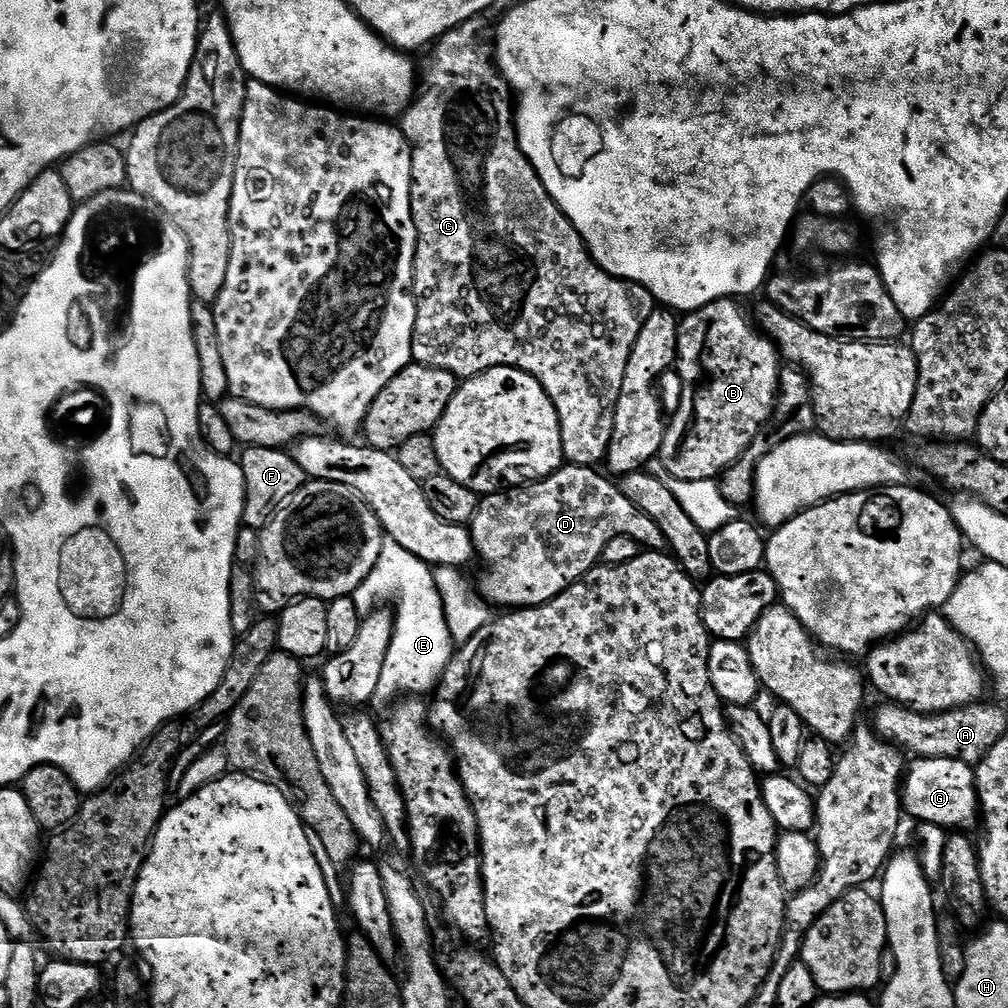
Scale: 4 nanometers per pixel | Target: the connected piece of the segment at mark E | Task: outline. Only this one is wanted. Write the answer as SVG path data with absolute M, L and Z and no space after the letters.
M385 537L379 562L352 597L358 614L363 618L377 609L376 598L388 596L396 596L398 600L394 618L396 628L381 677L378 678L378 689L372 703L374 708L382 708L388 703L391 705L398 698L395 696L400 694L414 696L433 691L456 653L431 565L398 546L398 542Z

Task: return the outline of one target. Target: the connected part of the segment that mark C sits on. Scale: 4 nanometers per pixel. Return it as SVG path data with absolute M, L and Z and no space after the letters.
M480 18L468 20L435 41L431 49L433 60L422 68L422 75L418 80L419 95L413 99L412 105L402 117L402 131L412 148L412 217L416 227L416 257L412 279L412 290L416 294L416 321L412 359L422 366L446 370L458 378L479 376L481 372L491 368L517 368L530 374L539 382L542 390L546 390L550 402L554 402L554 410L558 410L565 461L591 468L599 465L599 460L601 463L608 455L610 434L614 434L614 410L618 406L618 394L622 394L626 362L630 362L630 350L634 350L638 330L646 326L646 318L650 318L657 302L650 290L642 285L618 280L598 267L576 227L570 223L566 214L562 214L554 198L550 198L546 186L542 186L542 178L538 178L534 166L528 161L526 154L522 154L516 137L516 117L514 104L509 96L508 81L500 74L489 33L488 36L484 33L482 21Z

